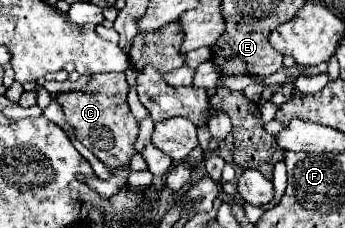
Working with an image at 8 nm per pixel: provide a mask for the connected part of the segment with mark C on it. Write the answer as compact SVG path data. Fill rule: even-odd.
M105 72L93 74L91 82L83 90L59 92L51 96L63 108L65 120L75 128L81 144L87 146L109 168L129 166L131 156L137 154L135 140L139 134L139 122L135 120L127 104L127 90L129 84L125 80L125 74Z

